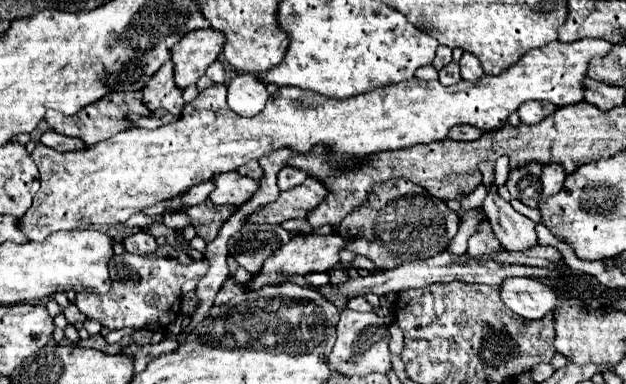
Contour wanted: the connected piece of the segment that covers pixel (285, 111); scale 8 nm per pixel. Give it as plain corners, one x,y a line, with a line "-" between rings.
586,38
572,44
550,42
542,48
530,50
526,56
522,56
514,66
510,66
502,74
498,76
484,74
480,80
472,84
462,80
454,86
442,86
438,80
424,82
418,78
410,78
406,82
370,90
366,94
344,98
344,100
334,100
322,94
314,94
310,90
284,86
274,96
270,96
266,108
252,118
242,118
236,112
232,112
226,104
226,86
212,84
210,88
202,90
194,102
184,106
180,120
166,124
162,128
156,128
156,130
130,128
130,130
118,132
114,138
98,142
96,146
76,150
76,152
64,152
64,154
44,144
38,144
32,152
32,160
40,170
42,186
34,196
32,208
22,218
22,232
34,242
44,242
44,238
48,238
52,232
58,232
58,230
84,230
84,228
90,228
92,224
108,226
108,224
126,222
132,214
144,210
154,202
170,200
180,192
186,192
192,186
214,178
216,174
236,170
248,160
258,160
264,154
270,154
272,150
278,150
282,146
288,146
298,154
308,154
312,146
324,144
326,148
330,148
330,160
334,164
338,164
342,170
354,170
356,164
364,160
368,154
444,140
448,136
448,130
456,124
472,124
484,132
496,130
504,126
508,122
508,116
528,100
548,100
556,106
582,102
584,100
582,80
586,76
590,58
598,54
608,54
608,52
610,52
610,42
606,40

